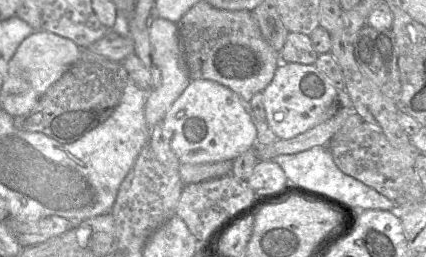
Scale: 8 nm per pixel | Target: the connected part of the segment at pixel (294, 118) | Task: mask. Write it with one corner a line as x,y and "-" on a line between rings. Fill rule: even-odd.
281,62
271,82
262,91
266,122
277,138
293,138
334,115
332,101
337,91
314,64

